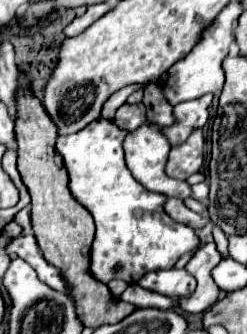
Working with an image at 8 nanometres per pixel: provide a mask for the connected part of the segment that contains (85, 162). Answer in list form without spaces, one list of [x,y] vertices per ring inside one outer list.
[[[100,117],[72,135],[60,135],[56,139],[56,149],[68,167],[72,195],[96,221],[96,237],[90,250],[90,273],[100,282],[103,282],[103,273],[110,273],[108,278],[120,277],[132,285],[148,271],[172,269],[184,253],[194,251],[200,245],[200,239],[192,227],[176,223],[164,211],[168,195],[148,191],[132,177],[124,161],[122,143],[126,135],[126,129]]]

